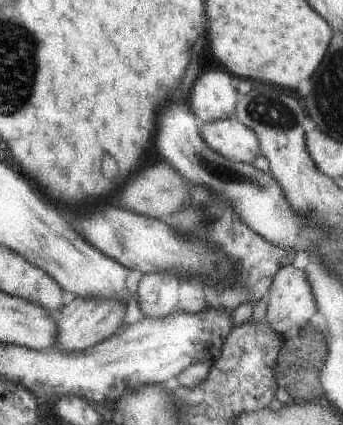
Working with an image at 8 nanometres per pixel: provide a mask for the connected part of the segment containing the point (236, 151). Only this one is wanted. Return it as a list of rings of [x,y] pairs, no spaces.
[[[227,117],[210,123],[201,123],[204,141],[222,157],[238,163],[252,164],[252,160],[260,154],[257,135],[241,121]]]

